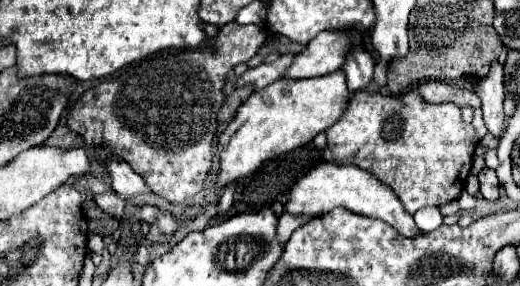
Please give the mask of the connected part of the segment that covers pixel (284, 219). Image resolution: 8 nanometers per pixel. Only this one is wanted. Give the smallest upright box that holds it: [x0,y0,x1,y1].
[278,212,310,244]

